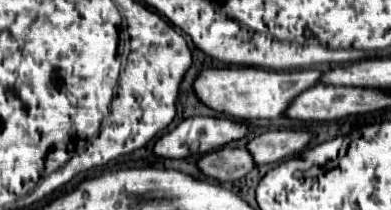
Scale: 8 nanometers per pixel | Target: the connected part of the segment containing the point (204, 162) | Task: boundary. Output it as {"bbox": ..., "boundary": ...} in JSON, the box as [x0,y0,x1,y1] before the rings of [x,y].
{"bbox":[198,147,256,181],"boundary":[[[224,147],[214,153],[204,155],[198,161],[198,167],[204,175],[214,177],[218,181],[236,181],[244,175],[248,175],[256,163],[248,149],[244,147]]]}

